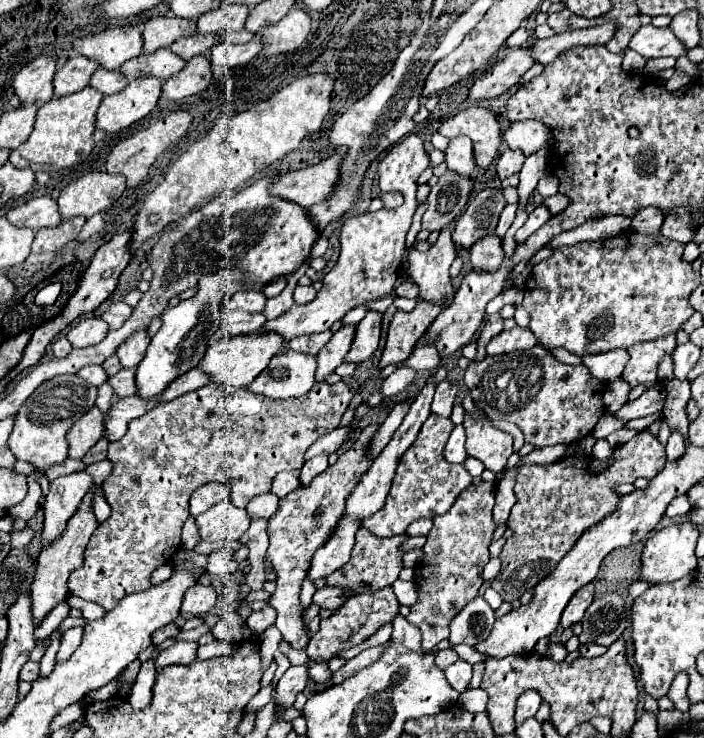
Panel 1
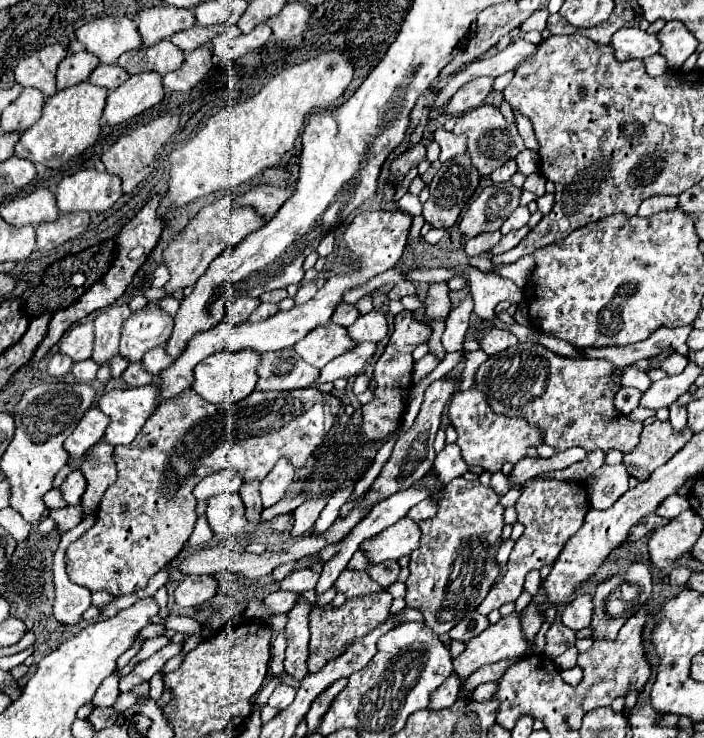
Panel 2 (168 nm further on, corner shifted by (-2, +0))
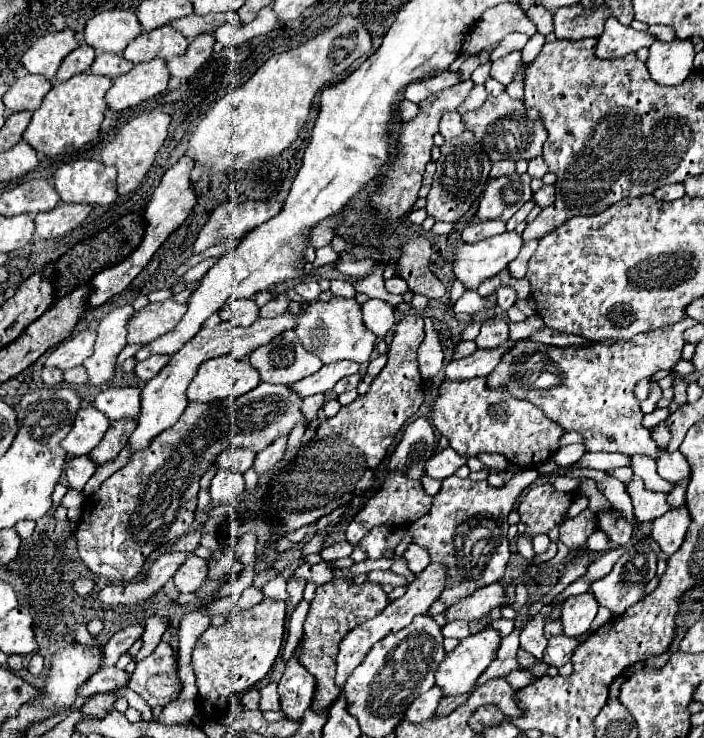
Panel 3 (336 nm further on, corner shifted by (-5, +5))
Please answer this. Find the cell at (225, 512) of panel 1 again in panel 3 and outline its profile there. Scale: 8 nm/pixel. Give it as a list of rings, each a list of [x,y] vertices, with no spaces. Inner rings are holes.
[[[220,471],[214,475],[210,485],[210,497],[214,505],[226,505],[240,501],[244,493],[244,479],[242,473],[234,471]]]

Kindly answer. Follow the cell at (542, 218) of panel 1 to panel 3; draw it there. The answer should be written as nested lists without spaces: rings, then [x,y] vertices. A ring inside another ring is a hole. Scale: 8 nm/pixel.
[[[506,231],[474,245],[462,243],[456,247],[454,275],[474,291],[484,279],[506,269],[508,263],[520,253],[520,247],[522,239],[516,231]]]

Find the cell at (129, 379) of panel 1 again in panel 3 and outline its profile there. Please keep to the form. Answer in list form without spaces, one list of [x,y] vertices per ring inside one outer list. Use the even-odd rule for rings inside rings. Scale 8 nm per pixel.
[[[152,355],[144,361],[138,361],[134,367],[134,373],[142,379],[142,381],[150,381],[154,375],[158,375],[158,371],[168,363],[168,355]]]

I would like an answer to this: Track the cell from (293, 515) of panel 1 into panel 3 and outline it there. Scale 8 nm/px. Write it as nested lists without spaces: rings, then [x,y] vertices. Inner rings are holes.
[[[298,645],[294,655],[286,663],[286,671],[278,683],[278,693],[280,693],[280,703],[282,711],[292,719],[300,721],[304,711],[310,707],[312,697],[314,697],[314,675],[304,669],[304,665],[298,661],[298,653],[302,653],[302,647]]]

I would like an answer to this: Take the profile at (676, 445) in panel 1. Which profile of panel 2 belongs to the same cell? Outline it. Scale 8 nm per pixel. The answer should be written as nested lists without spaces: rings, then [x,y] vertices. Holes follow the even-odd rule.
[[[673,402],[669,406],[669,410],[671,410],[669,422],[675,426],[675,430],[683,430],[683,426],[687,424],[687,410],[685,410],[685,406],[679,406],[677,402]]]

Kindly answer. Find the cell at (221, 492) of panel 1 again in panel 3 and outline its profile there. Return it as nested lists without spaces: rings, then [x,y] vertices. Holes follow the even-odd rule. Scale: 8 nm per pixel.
[[[228,449],[228,451],[224,451],[218,457],[218,461],[216,461],[216,473],[222,471],[222,469],[246,473],[252,467],[254,457],[256,455],[250,449]]]

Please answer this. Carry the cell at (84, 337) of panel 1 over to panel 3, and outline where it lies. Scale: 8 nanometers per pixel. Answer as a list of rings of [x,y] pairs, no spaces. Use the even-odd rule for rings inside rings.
[[[78,331],[72,337],[64,339],[46,359],[46,365],[50,367],[58,367],[62,371],[72,369],[82,365],[82,361],[86,357],[92,355],[94,349],[94,341],[96,341],[96,331]]]

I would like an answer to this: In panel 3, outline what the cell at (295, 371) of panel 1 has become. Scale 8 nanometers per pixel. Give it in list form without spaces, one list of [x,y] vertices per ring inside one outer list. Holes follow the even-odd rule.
[[[294,331],[278,335],[264,347],[250,353],[250,365],[258,369],[262,381],[292,385],[308,375],[318,373],[322,361],[308,353]]]

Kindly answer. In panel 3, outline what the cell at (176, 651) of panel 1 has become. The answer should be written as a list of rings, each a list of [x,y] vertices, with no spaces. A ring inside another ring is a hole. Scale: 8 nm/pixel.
[[[160,643],[152,651],[152,655],[142,659],[132,673],[128,687],[136,691],[150,707],[164,707],[172,699],[176,699],[182,687],[178,681],[172,647],[168,643]]]

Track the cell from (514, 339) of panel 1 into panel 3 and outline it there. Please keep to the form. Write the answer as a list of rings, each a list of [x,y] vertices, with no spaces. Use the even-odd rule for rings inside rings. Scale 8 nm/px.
[[[488,319],[482,323],[480,335],[476,337],[478,349],[496,349],[498,345],[506,343],[510,339],[508,335],[508,323],[504,319]]]

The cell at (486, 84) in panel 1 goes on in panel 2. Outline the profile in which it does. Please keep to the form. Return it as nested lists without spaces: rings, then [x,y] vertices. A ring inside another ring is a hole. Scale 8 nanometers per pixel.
[[[475,78],[475,82],[467,82],[467,86],[459,88],[457,94],[447,102],[443,114],[459,116],[463,112],[469,112],[471,108],[477,108],[483,98],[491,92],[493,78]]]

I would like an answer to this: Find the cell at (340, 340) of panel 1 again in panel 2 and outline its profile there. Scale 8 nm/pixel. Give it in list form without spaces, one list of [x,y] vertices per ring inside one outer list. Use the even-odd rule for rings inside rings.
[[[371,310],[369,314],[361,314],[347,330],[355,342],[381,342],[389,328],[385,314],[381,310]]]

